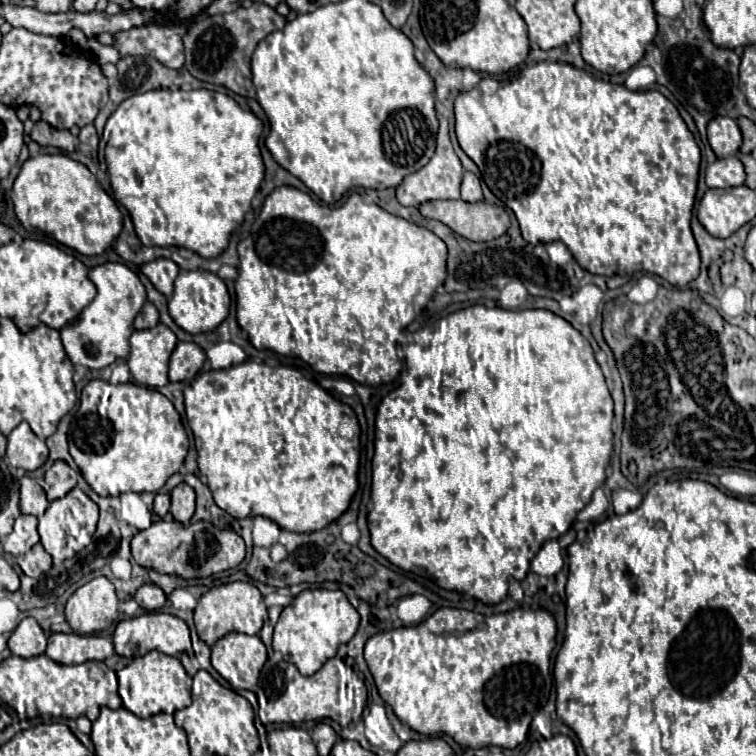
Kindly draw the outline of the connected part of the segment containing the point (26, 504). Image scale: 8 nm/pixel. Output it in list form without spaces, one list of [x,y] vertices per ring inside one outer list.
[[[23,477],[21,479],[21,501],[19,501],[19,509],[21,513],[29,513],[35,517],[41,517],[47,509],[49,501],[45,497],[43,487],[31,479],[31,477]]]

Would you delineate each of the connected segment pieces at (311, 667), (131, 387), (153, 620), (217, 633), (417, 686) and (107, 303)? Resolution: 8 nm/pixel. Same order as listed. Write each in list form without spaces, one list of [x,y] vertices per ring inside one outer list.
[[[307,589],[301,591],[291,605],[287,605],[275,625],[272,648],[281,651],[281,655],[295,663],[303,675],[313,675],[321,665],[335,657],[337,647],[349,643],[359,627],[359,613],[349,603],[343,591],[329,589]]]
[[[93,379],[83,387],[79,409],[71,421],[69,429],[69,451],[81,469],[85,481],[91,489],[101,495],[119,495],[119,493],[143,493],[143,491],[159,491],[165,481],[183,467],[189,439],[185,427],[181,423],[179,413],[173,403],[155,389],[137,385],[137,383],[121,383],[111,385],[101,379]]]
[[[143,613],[139,617],[133,619],[125,619],[117,623],[117,629],[113,633],[113,645],[115,645],[115,653],[127,659],[135,659],[135,657],[143,657],[149,651],[161,651],[165,655],[181,655],[187,653],[191,649],[191,639],[189,639],[189,627],[183,619],[175,617],[175,615],[167,615],[167,613]]]
[[[235,581],[221,587],[213,587],[199,599],[197,609],[195,609],[195,627],[197,627],[199,637],[211,647],[215,641],[219,641],[231,631],[257,635],[263,627],[265,617],[267,617],[267,607],[263,603],[259,589],[251,583]]]
[[[441,607],[437,609],[431,617],[427,617],[425,621],[421,621],[419,625],[411,625],[411,627],[399,627],[399,629],[391,629],[385,633],[377,633],[373,635],[367,643],[365,643],[365,661],[373,673],[375,685],[379,689],[381,699],[393,707],[395,715],[409,725],[413,731],[423,733],[423,735],[449,735],[451,739],[455,739],[459,745],[463,747],[471,747],[471,749],[481,749],[487,745],[497,745],[503,749],[515,749],[519,743],[523,743],[527,739],[527,731],[531,725],[531,719],[541,711],[541,707],[547,703],[547,697],[551,693],[551,651],[555,647],[555,635],[557,635],[557,627],[555,627],[555,619],[549,611],[539,609],[539,611],[525,611],[525,609],[513,609],[507,613],[499,613],[499,615],[479,615],[467,609],[449,609],[449,607]]]
[[[103,263],[89,271],[89,279],[97,287],[97,297],[81,315],[61,329],[61,341],[75,365],[85,365],[89,369],[103,369],[117,359],[129,355],[129,337],[133,333],[133,319],[147,301],[145,287],[139,275],[123,263]]]

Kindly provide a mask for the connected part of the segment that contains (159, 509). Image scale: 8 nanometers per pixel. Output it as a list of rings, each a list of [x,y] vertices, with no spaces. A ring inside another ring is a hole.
[[[157,493],[155,495],[155,503],[153,503],[153,513],[157,517],[165,517],[169,513],[169,505],[171,505],[171,499],[167,493]]]

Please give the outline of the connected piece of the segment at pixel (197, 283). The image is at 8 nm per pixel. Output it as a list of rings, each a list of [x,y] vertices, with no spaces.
[[[181,271],[175,279],[175,291],[169,299],[169,315],[181,329],[197,335],[197,333],[213,331],[215,327],[219,327],[229,315],[229,305],[231,305],[231,297],[229,297],[227,285],[215,273]]]

